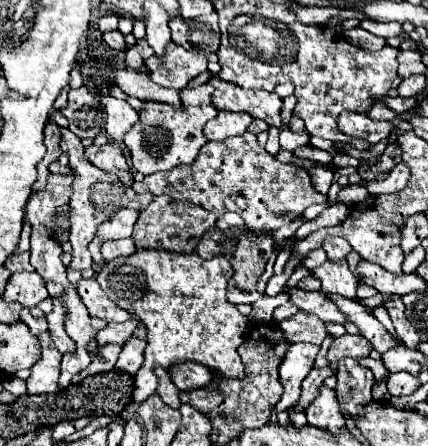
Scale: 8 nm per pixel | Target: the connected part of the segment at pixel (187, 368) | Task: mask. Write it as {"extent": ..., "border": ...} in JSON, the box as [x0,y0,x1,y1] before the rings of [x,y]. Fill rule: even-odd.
{"extent":[166,362,212,390],"border":[[[178,362],[178,364],[168,366],[166,370],[178,390],[202,388],[212,380],[210,370],[198,362]]]}

